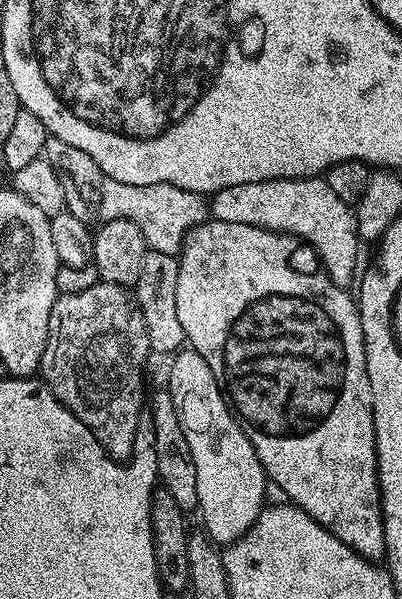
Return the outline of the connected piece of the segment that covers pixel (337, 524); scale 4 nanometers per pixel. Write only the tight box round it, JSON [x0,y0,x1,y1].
[175,218,385,562]

